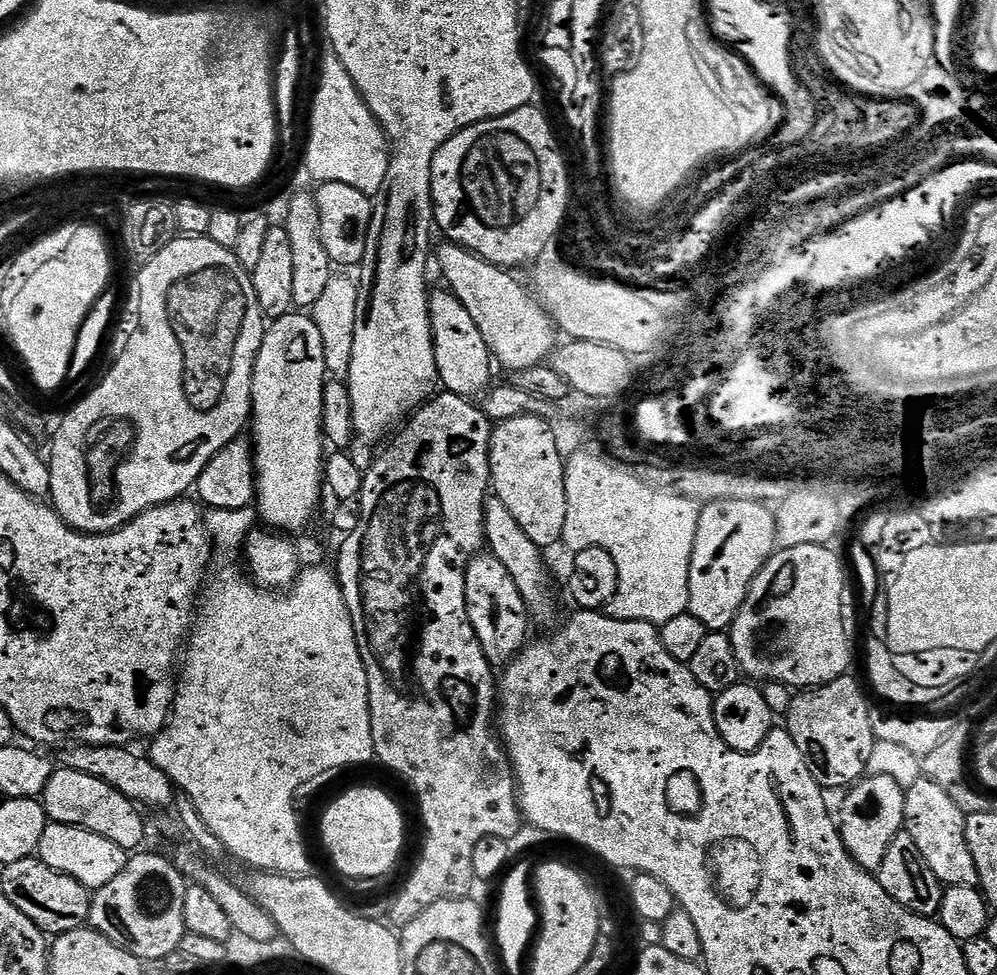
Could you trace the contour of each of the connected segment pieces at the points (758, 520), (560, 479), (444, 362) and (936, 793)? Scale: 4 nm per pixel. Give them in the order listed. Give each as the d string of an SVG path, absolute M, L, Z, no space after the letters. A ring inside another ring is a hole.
M714 501L705 503L700 509L698 534L692 551L690 566L690 598L688 611L698 622L702 622L709 632L731 629L744 599L748 596L754 578L764 569L768 559L778 548L776 538L776 517L767 503L758 501Z
M524 415L499 421L491 436L491 474L495 497L509 507L518 521L518 526L526 531L526 536L542 550L557 546L563 541L566 524L565 457L558 438L554 436L553 425L547 420L532 415Z
M433 291L428 301L438 380L449 392L465 398L476 398L488 392L493 383L494 357L488 351L486 338L482 338L482 330L474 326L474 318L470 318L466 306L458 302L458 298L452 291L443 291Z
M922 778L906 789L904 797L904 831L910 834L910 838L914 838L914 843L918 845L918 855L924 859L926 866L930 866L930 870L934 870L934 878L950 888L979 888L978 866L974 866L974 854L970 854L970 846L966 846L966 813L960 809L958 802L954 802L947 787Z

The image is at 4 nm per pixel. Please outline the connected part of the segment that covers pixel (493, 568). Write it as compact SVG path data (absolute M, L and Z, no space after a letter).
M477 554L471 557L464 577L468 617L474 626L474 634L478 634L478 642L486 654L488 663L493 666L507 665L530 640L529 609L526 607L524 596L518 590L518 586L514 586L510 570L506 570L506 566L502 566L502 562L498 562L498 558L491 554Z

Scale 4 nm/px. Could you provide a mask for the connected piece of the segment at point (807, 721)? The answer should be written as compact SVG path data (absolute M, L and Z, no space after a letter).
M852 674L793 695L790 710L786 713L786 727L798 750L802 750L808 759L810 770L821 788L847 790L869 771L868 763L871 760L873 763L878 752L878 741L870 722L871 713L870 703Z

